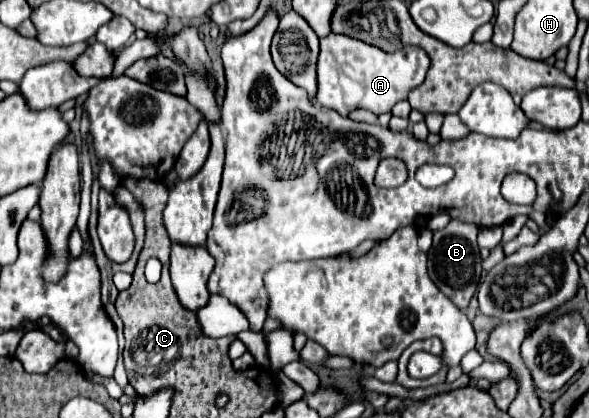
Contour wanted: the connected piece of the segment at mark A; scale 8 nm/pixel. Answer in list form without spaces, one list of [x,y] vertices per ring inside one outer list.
[[[331,33],[321,39],[321,53],[317,63],[317,101],[325,109],[335,109],[347,117],[353,109],[369,109],[375,115],[391,111],[391,107],[407,99],[407,93],[423,83],[429,69],[429,57],[419,47],[407,47],[397,53],[385,53],[377,47],[361,43],[359,39]]]

